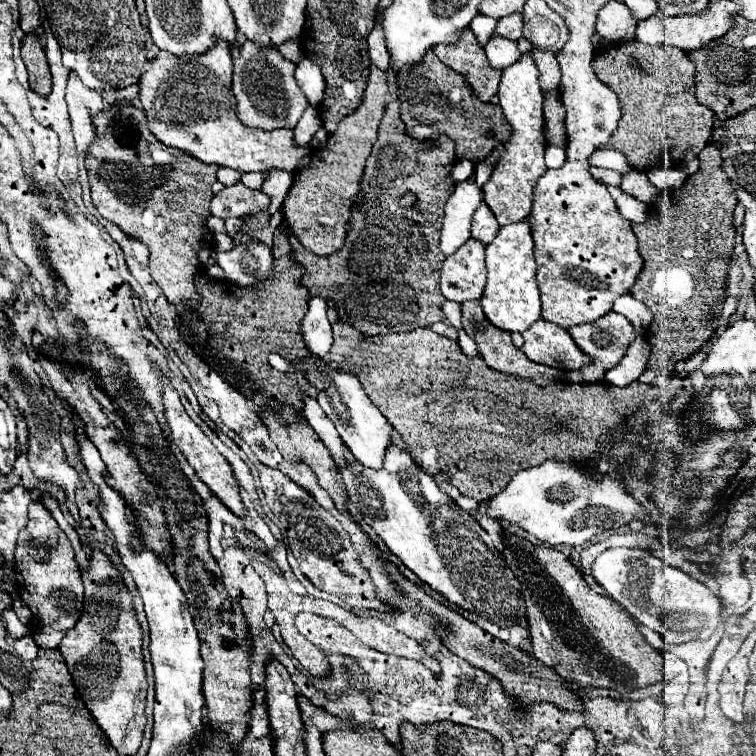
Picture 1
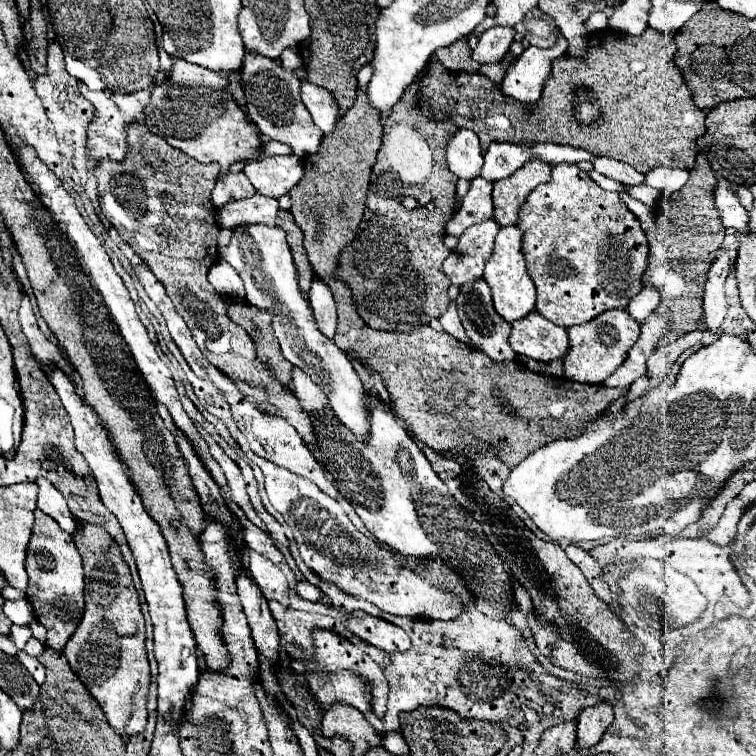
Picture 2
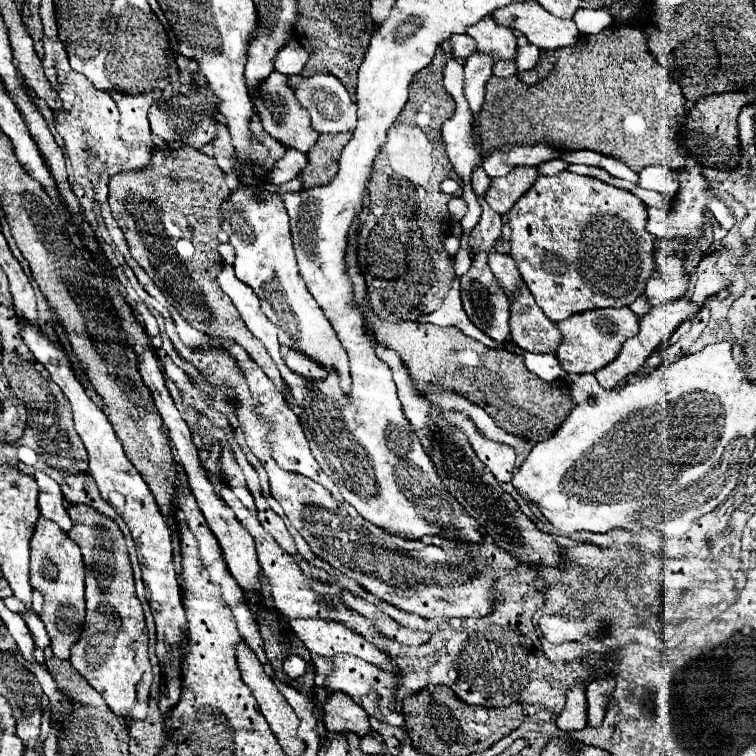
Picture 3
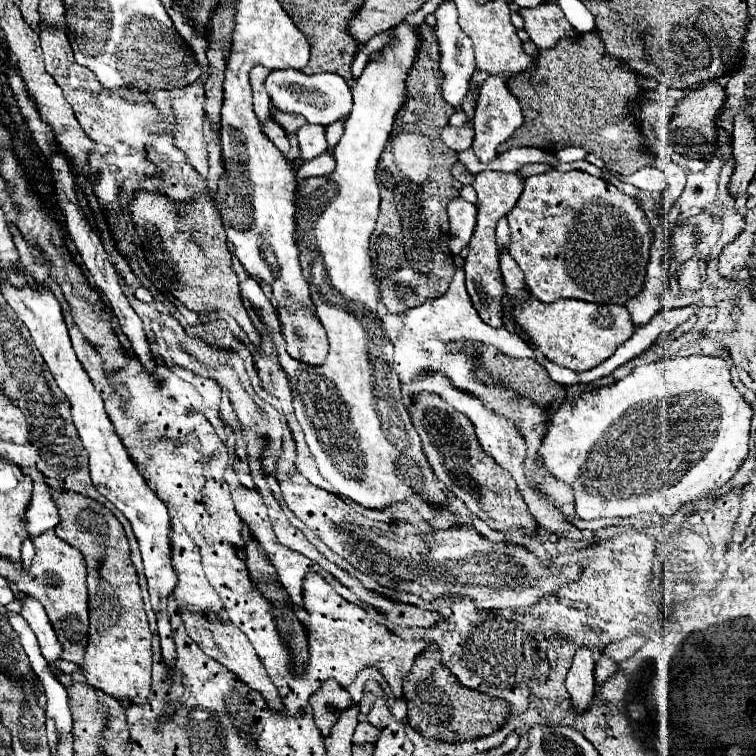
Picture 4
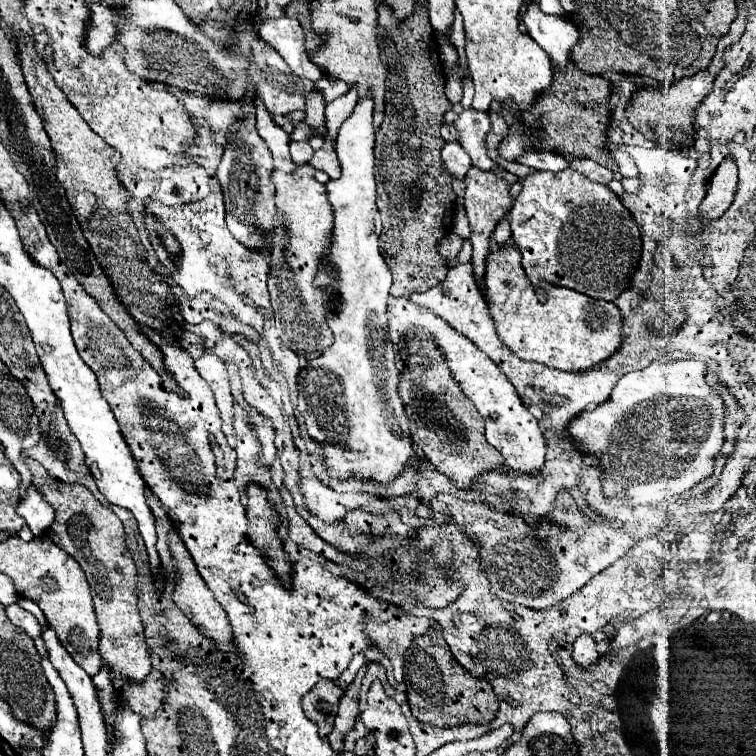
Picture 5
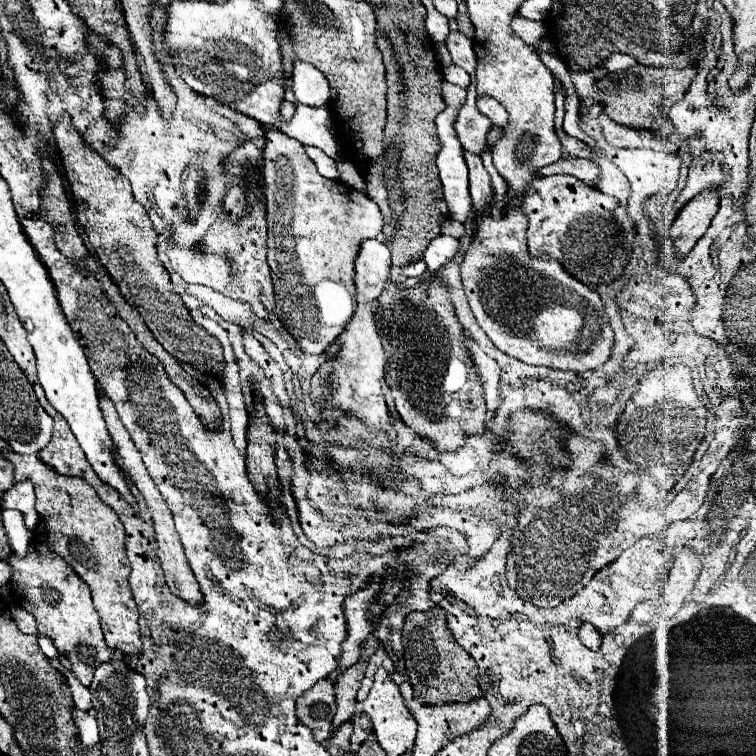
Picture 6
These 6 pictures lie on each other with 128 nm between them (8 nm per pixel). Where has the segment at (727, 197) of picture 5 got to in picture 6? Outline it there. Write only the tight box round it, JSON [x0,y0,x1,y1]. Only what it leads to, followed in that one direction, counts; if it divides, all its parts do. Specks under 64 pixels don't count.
[670,188,718,256]

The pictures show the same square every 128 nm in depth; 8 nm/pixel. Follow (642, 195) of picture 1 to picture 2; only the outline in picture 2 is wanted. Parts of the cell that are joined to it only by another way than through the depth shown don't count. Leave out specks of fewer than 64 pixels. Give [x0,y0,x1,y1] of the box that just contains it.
[592,156,644,186]

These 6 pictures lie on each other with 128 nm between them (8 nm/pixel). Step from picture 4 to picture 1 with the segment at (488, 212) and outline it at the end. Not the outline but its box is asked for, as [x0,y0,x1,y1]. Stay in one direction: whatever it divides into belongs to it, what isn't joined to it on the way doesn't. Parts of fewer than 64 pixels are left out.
[462,52,564,386]

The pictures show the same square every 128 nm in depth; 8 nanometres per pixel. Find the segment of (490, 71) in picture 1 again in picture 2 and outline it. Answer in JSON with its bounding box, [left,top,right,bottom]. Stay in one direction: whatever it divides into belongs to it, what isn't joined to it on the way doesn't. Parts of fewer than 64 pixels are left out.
[434,40,480,72]

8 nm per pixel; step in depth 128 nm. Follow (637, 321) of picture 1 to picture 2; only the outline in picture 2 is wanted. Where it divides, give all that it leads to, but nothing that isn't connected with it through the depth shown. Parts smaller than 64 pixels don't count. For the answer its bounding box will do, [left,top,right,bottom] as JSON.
[626,286,660,324]

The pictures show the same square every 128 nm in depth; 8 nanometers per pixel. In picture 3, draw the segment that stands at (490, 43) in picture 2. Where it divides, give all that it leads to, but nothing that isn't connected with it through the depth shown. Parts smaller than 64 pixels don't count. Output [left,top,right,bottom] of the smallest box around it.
[464,52,494,118]

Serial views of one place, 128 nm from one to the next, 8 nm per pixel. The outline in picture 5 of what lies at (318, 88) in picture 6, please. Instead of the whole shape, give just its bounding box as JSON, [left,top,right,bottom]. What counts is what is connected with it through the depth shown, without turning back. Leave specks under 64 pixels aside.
[260,18,326,136]

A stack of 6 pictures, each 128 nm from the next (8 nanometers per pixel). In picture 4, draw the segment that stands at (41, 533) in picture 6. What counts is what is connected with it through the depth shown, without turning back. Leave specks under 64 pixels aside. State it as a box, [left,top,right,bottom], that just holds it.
[50,488,150,704]

